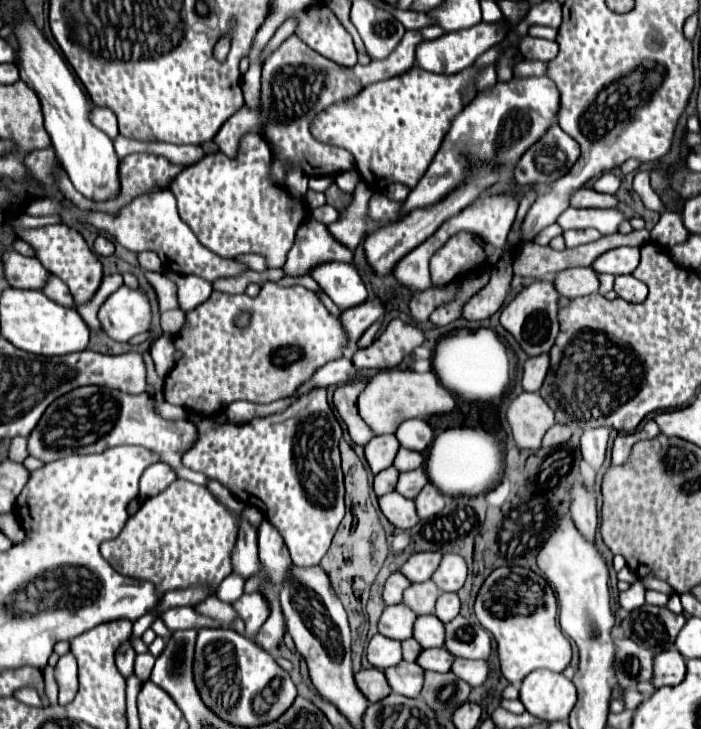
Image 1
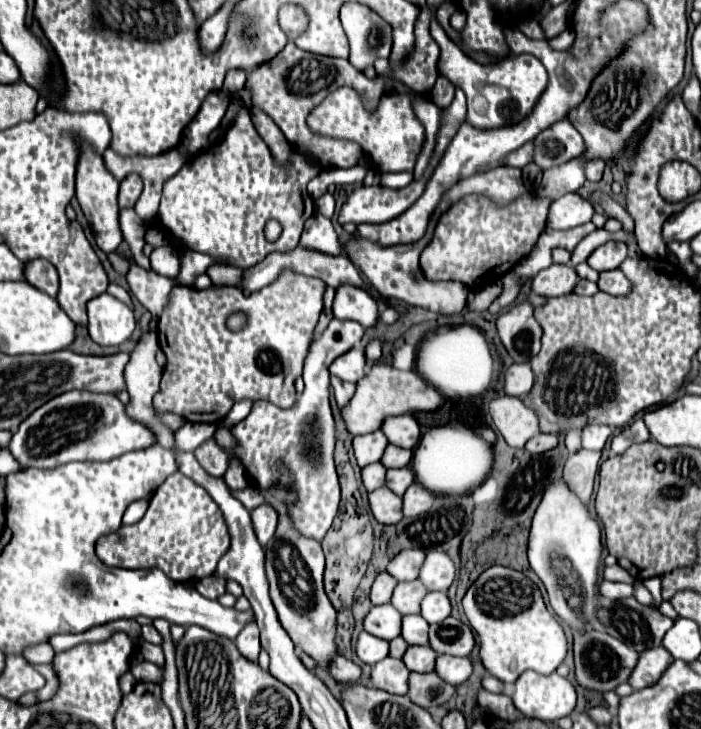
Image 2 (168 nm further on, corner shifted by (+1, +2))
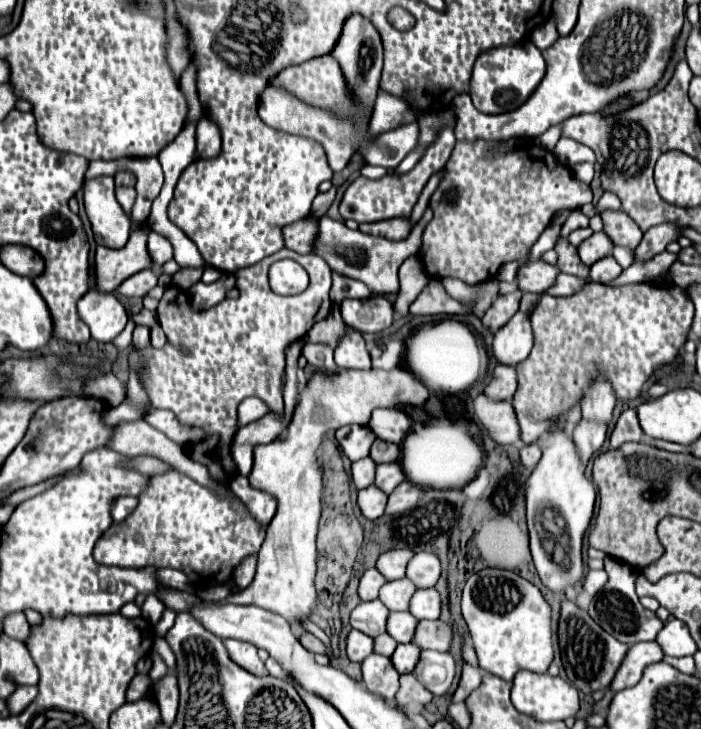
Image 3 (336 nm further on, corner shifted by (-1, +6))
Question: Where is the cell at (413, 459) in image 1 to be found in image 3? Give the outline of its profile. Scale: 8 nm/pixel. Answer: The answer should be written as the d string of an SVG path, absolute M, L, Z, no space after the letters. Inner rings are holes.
M376 440L376 442L372 444L370 458L372 458L376 464L396 462L398 456L400 456L400 446L398 446L398 444L390 444L390 442L382 442L382 440Z

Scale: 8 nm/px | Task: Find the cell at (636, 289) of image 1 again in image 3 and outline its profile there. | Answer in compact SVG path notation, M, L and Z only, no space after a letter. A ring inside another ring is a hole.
M608 254L608 258L602 258L600 262L594 262L590 266L590 280L594 280L594 282L610 282L620 272L622 272L620 264L614 260L612 254Z

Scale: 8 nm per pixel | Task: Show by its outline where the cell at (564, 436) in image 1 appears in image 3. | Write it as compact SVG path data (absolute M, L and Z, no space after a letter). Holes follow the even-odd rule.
M528 444L528 446L522 446L520 450L520 462L524 468L534 468L540 460L540 448L536 444Z

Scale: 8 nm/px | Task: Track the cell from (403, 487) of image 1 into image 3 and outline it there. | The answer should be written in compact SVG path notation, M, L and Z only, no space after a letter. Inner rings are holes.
M398 462L376 466L376 480L374 480L374 484L384 494L390 494L402 480L404 480L404 472L402 472L402 468L400 468Z

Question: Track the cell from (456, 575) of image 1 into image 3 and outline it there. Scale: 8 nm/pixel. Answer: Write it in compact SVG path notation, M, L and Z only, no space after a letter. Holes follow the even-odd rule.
M418 552L412 556L406 568L406 578L412 580L418 588L432 588L440 578L440 560L436 554L430 552Z

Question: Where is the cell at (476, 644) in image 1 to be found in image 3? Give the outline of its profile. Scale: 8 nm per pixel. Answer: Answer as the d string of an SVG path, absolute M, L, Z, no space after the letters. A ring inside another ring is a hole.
M422 620L416 626L412 642L422 650L446 652L452 642L452 626L442 620Z

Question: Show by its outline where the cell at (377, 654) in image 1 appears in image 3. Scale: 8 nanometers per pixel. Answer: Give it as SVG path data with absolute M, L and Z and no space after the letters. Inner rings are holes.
M350 630L346 638L346 656L352 662L362 662L368 654L372 654L372 638L362 634L360 630Z

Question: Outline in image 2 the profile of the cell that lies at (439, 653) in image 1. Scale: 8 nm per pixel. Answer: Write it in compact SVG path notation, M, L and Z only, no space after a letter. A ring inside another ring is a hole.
M408 646L402 660L412 672L432 672L434 658L438 658L438 654L430 650L430 646Z

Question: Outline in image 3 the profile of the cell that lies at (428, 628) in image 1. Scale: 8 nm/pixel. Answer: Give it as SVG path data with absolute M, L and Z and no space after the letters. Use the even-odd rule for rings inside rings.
M390 612L386 632L400 644L402 642L412 642L416 624L418 624L418 620L410 612Z

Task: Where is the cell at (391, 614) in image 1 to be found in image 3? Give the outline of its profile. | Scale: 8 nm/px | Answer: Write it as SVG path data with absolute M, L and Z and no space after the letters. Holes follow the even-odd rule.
M380 600L360 602L350 614L350 626L368 634L370 638L386 632L386 618L390 610Z

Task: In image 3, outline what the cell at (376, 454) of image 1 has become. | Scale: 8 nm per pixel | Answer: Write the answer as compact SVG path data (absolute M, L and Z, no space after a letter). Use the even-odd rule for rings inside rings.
M342 426L336 430L336 440L340 444L340 450L354 462L360 458L366 458L370 454L370 446L376 440L372 430L368 426Z

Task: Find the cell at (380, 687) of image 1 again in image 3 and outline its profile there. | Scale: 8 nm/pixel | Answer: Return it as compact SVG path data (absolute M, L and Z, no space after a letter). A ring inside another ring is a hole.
M306 632L304 638L300 638L300 642L302 642L302 646L304 646L306 650L310 650L310 652L314 652L314 654L326 654L324 644L322 644L314 634L310 634L310 632Z

